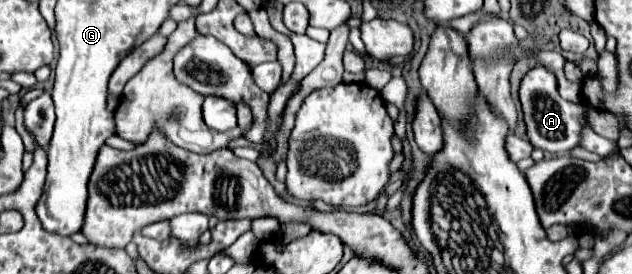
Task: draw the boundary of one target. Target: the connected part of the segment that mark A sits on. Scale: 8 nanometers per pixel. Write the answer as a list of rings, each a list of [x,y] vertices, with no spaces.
[[[544,66],[532,68],[522,78],[518,94],[520,94],[522,112],[524,112],[526,134],[528,134],[528,140],[534,148],[548,150],[552,154],[566,154],[570,148],[578,146],[578,142],[580,142],[578,132],[582,128],[582,108],[574,102],[564,100],[558,94],[556,76],[548,68],[544,68]]]

